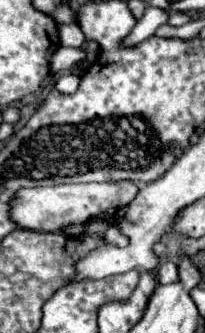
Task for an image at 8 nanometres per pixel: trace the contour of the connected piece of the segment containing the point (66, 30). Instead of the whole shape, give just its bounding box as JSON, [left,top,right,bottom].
[58,23,86,49]

